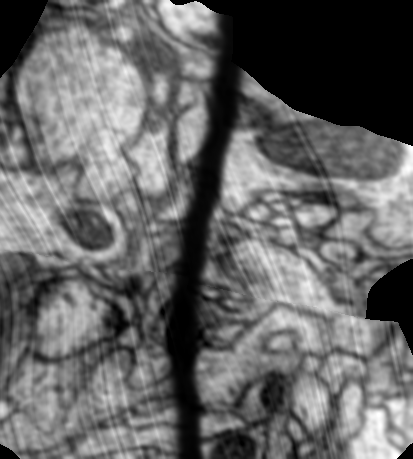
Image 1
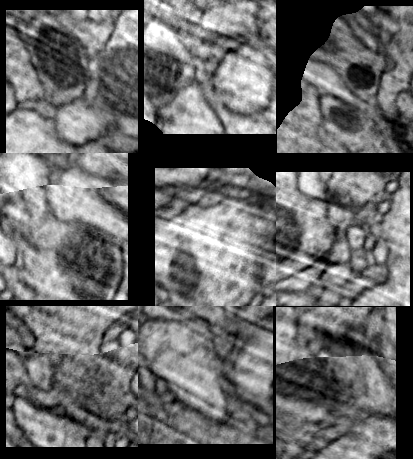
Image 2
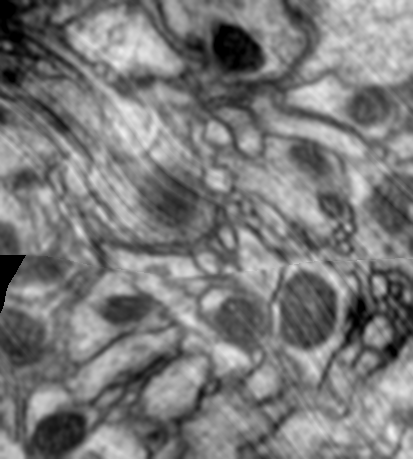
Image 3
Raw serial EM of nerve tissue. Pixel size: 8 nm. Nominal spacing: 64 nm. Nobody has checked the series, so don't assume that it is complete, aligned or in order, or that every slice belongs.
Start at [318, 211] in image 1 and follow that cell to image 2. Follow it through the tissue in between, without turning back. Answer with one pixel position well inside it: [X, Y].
[335, 274]

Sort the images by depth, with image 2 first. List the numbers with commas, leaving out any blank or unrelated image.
2, 3, 1

